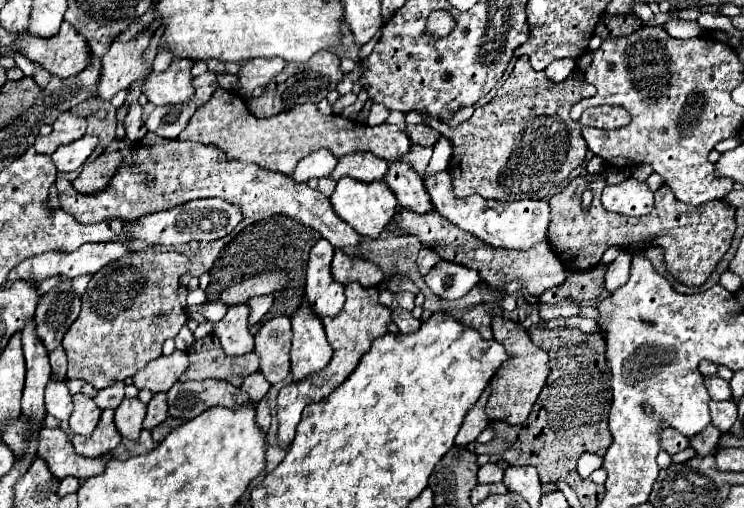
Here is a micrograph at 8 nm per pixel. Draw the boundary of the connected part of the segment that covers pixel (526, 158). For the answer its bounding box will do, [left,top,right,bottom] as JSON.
[424,56,630,202]

